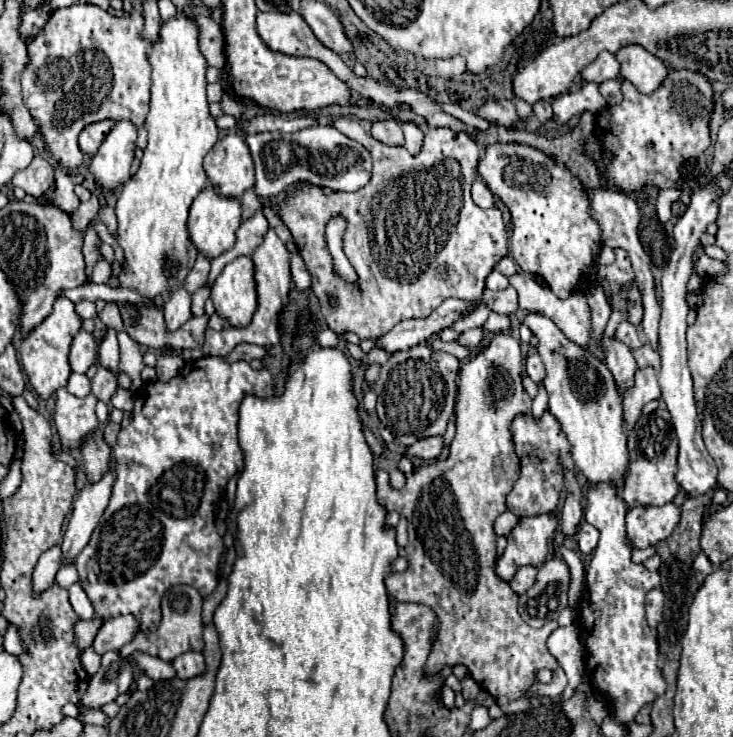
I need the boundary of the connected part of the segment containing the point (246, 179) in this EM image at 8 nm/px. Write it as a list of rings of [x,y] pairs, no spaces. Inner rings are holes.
[[[231,130],[221,138],[205,156],[205,172],[209,182],[223,196],[241,196],[255,186],[255,168],[251,150],[247,150],[245,136],[239,130]]]

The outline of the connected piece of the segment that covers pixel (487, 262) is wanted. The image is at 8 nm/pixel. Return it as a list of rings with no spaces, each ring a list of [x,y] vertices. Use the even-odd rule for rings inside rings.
[[[335,118],[331,126],[335,126],[347,138],[359,140],[359,144],[363,144],[369,150],[373,158],[371,182],[357,192],[329,194],[325,194],[323,188],[299,184],[279,202],[279,218],[293,234],[299,254],[313,278],[311,290],[319,300],[321,314],[327,326],[337,334],[355,332],[361,340],[379,338],[401,320],[429,316],[445,298],[453,296],[479,302],[485,288],[485,278],[495,268],[495,264],[503,256],[507,256],[507,232],[499,208],[493,206],[491,210],[483,210],[471,200],[471,184],[477,178],[477,162],[481,154],[477,142],[465,132],[453,132],[451,128],[431,128],[425,136],[421,152],[417,156],[411,156],[403,146],[387,146],[375,140],[351,118]],[[335,214],[343,214],[343,220],[347,222],[347,230],[343,232],[343,252],[347,254],[351,266],[357,272],[355,286],[347,286],[343,278],[335,278],[335,270],[331,266],[331,252],[327,250],[325,228],[327,222],[335,218]],[[329,292],[335,294],[339,300],[337,310],[331,310],[327,304]]]

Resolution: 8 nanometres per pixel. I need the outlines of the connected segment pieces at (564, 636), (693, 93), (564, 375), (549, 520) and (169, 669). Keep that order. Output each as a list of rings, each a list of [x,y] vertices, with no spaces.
[[[559,626],[549,636],[547,648],[557,658],[559,666],[565,670],[565,674],[569,678],[569,684],[563,692],[563,700],[567,700],[577,690],[577,686],[583,682],[583,674],[585,674],[587,650],[581,642],[581,634],[575,626],[567,626],[567,628]]]
[[[671,70],[665,84],[649,96],[639,94],[633,84],[623,82],[623,102],[619,106],[607,106],[597,116],[597,130],[595,130],[595,134],[603,140],[605,150],[613,156],[609,168],[605,170],[605,176],[609,178],[609,182],[627,192],[639,190],[647,182],[659,188],[675,186],[679,180],[681,164],[687,160],[699,158],[711,142],[709,128],[707,128],[711,108],[713,108],[711,82],[703,74],[697,74],[697,72]]]
[[[527,314],[523,324],[537,336],[537,352],[545,364],[545,388],[549,394],[549,410],[559,420],[565,436],[571,442],[571,452],[577,468],[591,484],[617,482],[623,486],[627,472],[627,432],[623,430],[621,394],[607,366],[581,346],[565,338],[565,334],[543,314]]]
[[[557,512],[521,518],[507,536],[507,548],[495,572],[507,582],[521,566],[541,566],[549,556],[549,542],[557,528]]]
[[[135,652],[133,656],[135,656],[137,666],[139,666],[151,680],[155,680],[155,682],[159,682],[159,680],[171,680],[171,678],[177,676],[171,662],[165,662],[165,660],[161,660],[161,658],[153,658],[153,656],[141,654],[141,652]]]

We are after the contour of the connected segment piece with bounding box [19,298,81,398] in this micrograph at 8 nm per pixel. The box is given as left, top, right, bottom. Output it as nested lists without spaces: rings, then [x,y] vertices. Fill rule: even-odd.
[[[57,298],[51,314],[39,324],[35,326],[35,330],[31,330],[23,342],[21,342],[21,364],[29,376],[31,386],[35,388],[35,392],[41,398],[51,398],[55,394],[57,388],[65,386],[71,374],[69,368],[69,348],[71,348],[71,340],[73,336],[79,332],[81,328],[81,318],[75,312],[75,304],[67,298]]]

